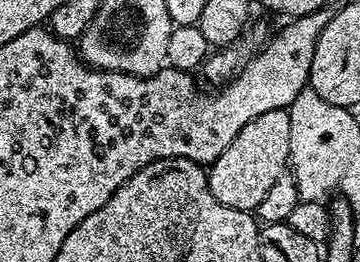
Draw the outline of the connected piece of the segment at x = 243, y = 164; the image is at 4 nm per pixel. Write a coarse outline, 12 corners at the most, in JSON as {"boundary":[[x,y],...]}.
{"boundary":[[285,108],[263,109],[208,165],[220,203],[245,206],[286,149]]}

